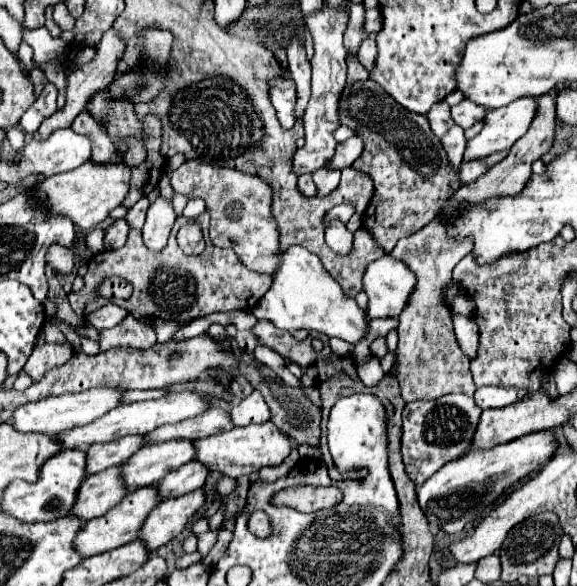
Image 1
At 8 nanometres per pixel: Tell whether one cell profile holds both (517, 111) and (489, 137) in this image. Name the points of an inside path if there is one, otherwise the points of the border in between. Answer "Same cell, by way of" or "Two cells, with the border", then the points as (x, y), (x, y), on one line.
Same cell, by way of (501, 122)

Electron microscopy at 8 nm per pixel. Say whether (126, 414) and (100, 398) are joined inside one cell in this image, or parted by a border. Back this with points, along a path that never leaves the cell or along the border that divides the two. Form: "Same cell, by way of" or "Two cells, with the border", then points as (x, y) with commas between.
Two cells, with the border (54, 436), (58, 435), (58, 432), (63, 432), (82, 424), (92, 423), (107, 411), (112, 411), (123, 403)

